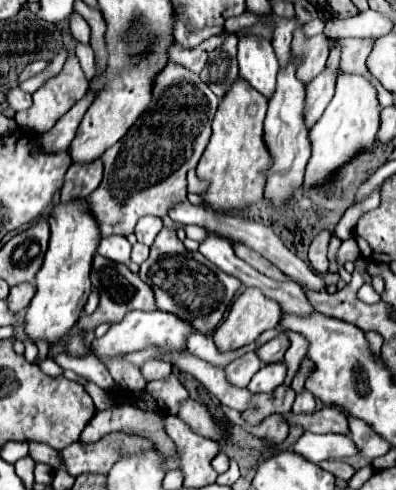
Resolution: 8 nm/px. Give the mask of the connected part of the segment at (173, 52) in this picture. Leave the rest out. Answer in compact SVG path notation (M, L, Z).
M212 37L212 39L204 41L204 43L202 43L200 47L196 47L196 49L182 49L178 43L174 43L174 45L170 47L168 55L170 55L170 61L172 61L172 63L176 63L176 65L192 71L192 73L200 73L200 69L204 67L204 63L206 63L206 59L208 59L208 53L210 53L216 45L220 45L220 37Z

